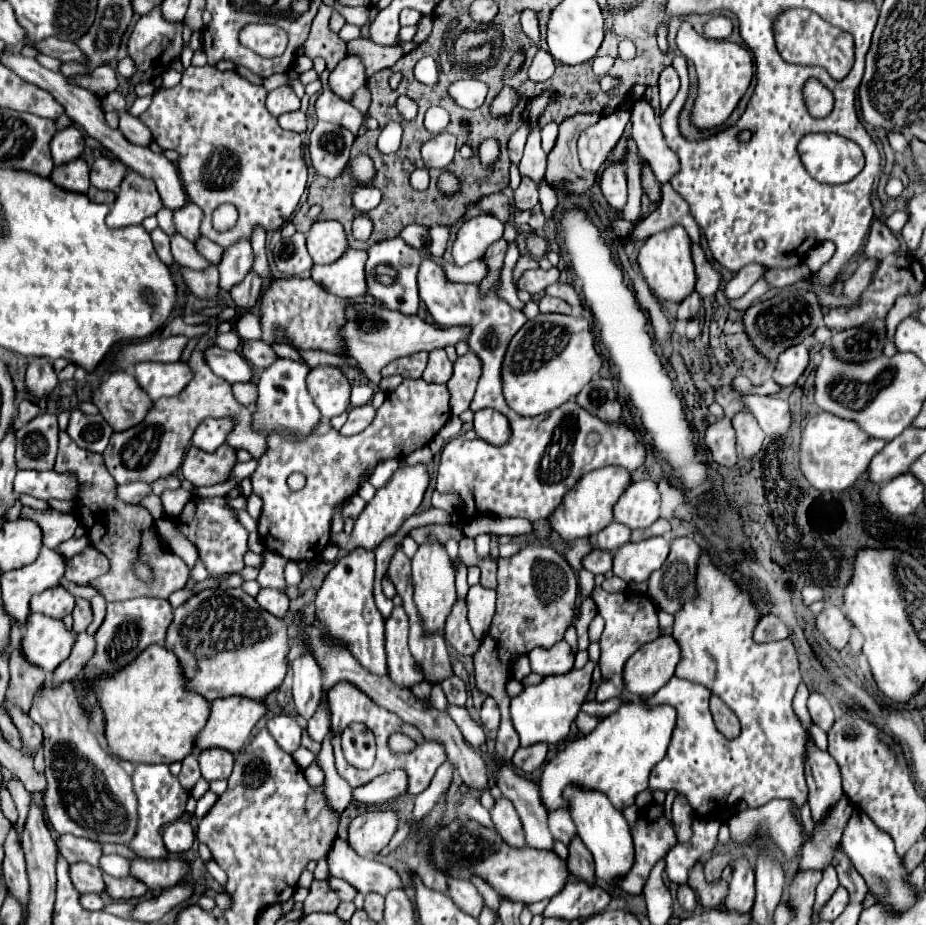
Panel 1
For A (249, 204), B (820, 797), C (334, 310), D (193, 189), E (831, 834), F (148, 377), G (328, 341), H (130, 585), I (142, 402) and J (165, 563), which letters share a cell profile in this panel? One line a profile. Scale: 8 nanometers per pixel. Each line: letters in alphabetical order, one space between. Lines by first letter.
A D
B
C G
E
F
H J
I

